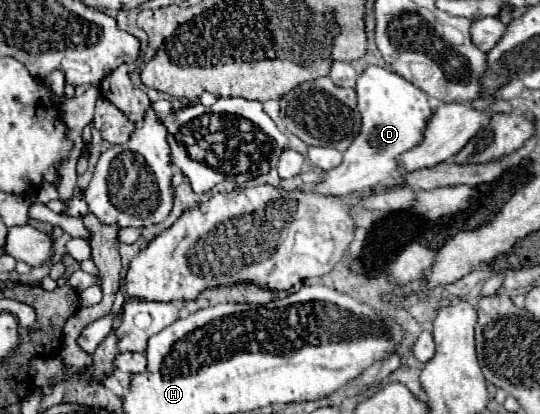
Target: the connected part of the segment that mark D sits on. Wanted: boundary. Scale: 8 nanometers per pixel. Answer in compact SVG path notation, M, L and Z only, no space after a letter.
M371 65L357 79L357 97L359 97L359 113L363 119L361 133L355 137L351 147L345 151L343 163L337 169L327 171L325 181L319 185L305 185L307 191L317 191L321 195L349 195L353 191L367 191L381 181L389 179L395 171L399 171L399 155L415 149L423 141L423 133L429 117L433 115L433 107L427 95L405 81L395 71L385 67Z

